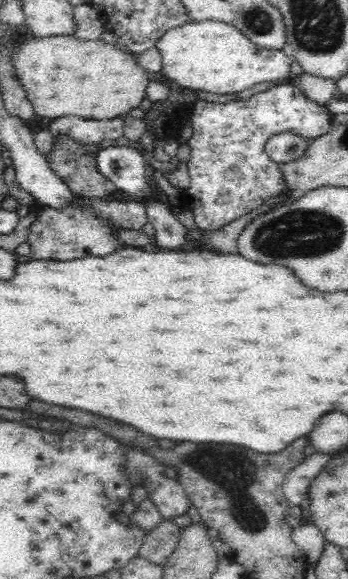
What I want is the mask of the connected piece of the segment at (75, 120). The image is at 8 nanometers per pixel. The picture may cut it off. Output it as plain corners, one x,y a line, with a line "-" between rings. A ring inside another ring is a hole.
65,116
49,123
48,130
54,135
65,135
75,143
93,145
100,141
119,139
125,131
125,117
95,121
81,119
77,116

